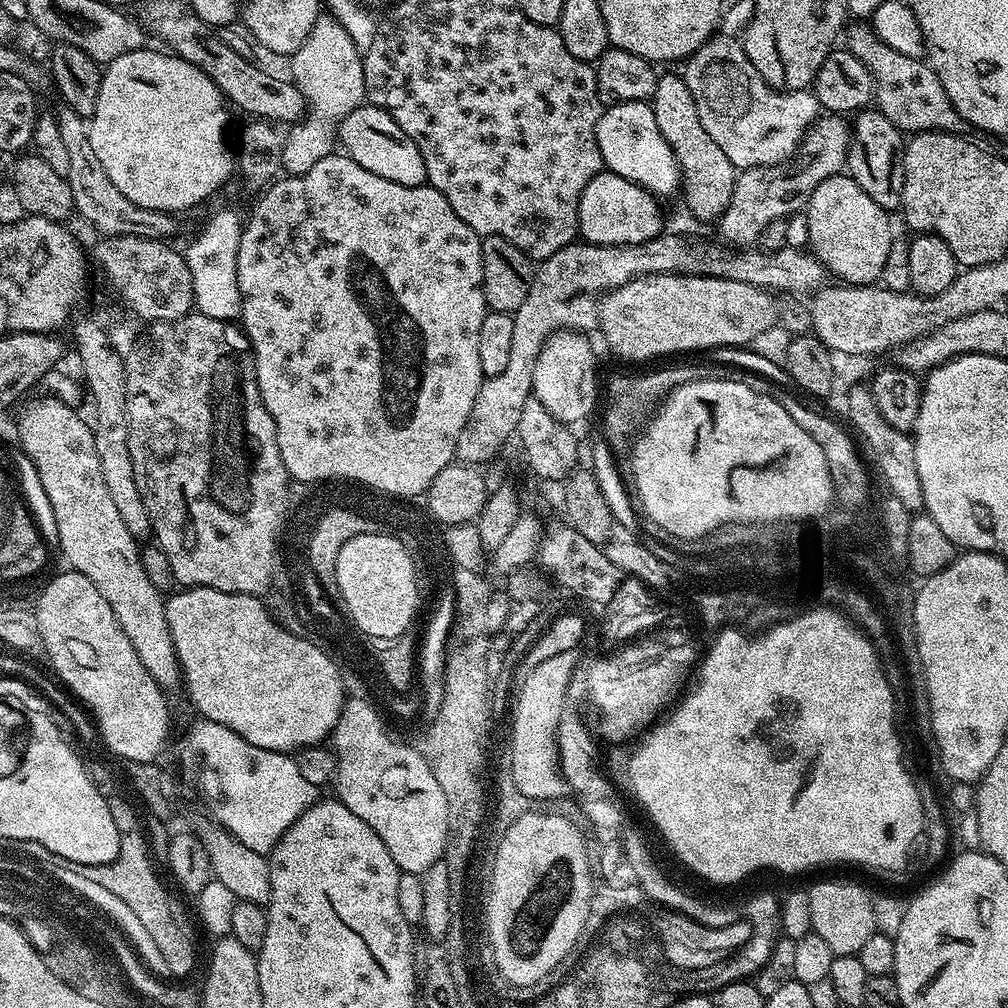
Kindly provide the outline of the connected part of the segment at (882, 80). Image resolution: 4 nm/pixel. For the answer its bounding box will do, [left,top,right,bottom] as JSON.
[846,23,966,134]

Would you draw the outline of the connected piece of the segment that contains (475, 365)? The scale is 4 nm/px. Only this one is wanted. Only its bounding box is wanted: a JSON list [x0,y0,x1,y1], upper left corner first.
[238,154,486,490]

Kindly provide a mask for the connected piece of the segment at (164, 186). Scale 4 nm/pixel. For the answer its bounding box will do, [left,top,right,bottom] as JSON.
[87,50,234,214]

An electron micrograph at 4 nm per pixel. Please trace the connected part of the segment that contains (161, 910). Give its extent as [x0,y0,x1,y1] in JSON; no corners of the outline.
[84,823,196,978]

